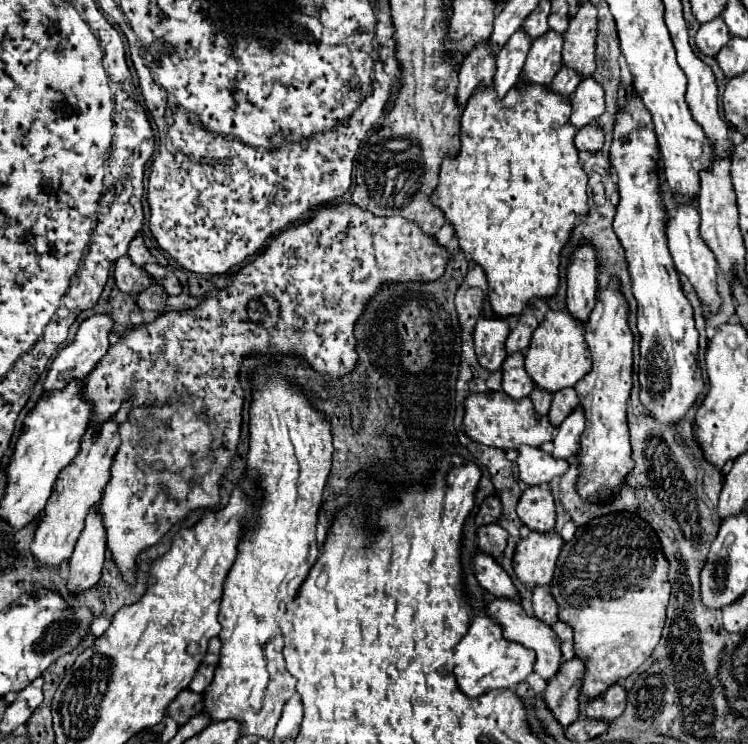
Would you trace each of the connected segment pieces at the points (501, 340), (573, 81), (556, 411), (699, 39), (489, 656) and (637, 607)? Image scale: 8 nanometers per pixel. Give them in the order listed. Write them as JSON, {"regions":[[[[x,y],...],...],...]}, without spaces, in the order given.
{"regions":[[[[481,317],[475,325],[475,353],[479,357],[479,363],[489,369],[497,371],[501,363],[507,357],[505,341],[509,335],[509,323],[499,317]]],[[[561,67],[559,73],[555,75],[553,83],[551,83],[551,89],[555,93],[561,93],[561,95],[569,97],[577,89],[579,81],[581,81],[581,77],[577,75],[577,71],[573,71],[571,67]]],[[[573,387],[561,389],[557,393],[553,393],[553,403],[549,409],[549,419],[553,421],[553,425],[561,425],[561,421],[579,405],[579,397],[577,391]]],[[[715,17],[713,21],[707,21],[699,27],[697,35],[695,35],[695,45],[699,51],[703,51],[705,55],[715,57],[719,53],[719,49],[729,41],[729,29],[723,21],[723,17]]],[[[483,615],[471,621],[467,635],[455,647],[455,677],[459,689],[469,697],[479,697],[491,689],[501,689],[501,687],[515,689],[533,673],[535,659],[537,655],[531,649],[515,641],[507,641],[503,637],[503,627],[495,619]]],[[[629,511],[601,515],[589,521],[589,525],[579,527],[575,531],[575,537],[563,545],[563,551],[557,559],[555,577],[551,581],[551,593],[559,603],[559,619],[573,627],[577,657],[565,661],[561,665],[561,673],[553,677],[553,681],[547,681],[545,701],[559,719],[559,723],[563,727],[569,727],[573,721],[579,719],[581,693],[585,693],[591,699],[601,695],[607,687],[629,677],[637,667],[641,667],[651,657],[653,649],[661,639],[661,631],[667,619],[665,615],[671,593],[669,561],[663,555],[657,533],[643,517]]]]}

